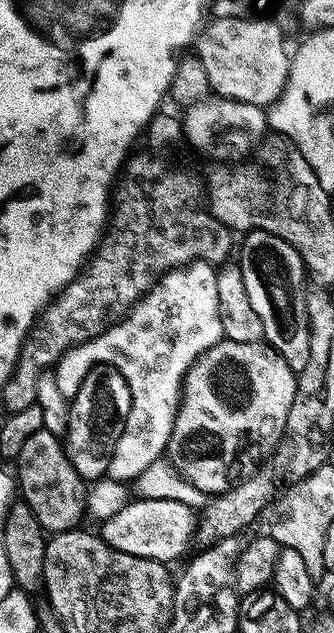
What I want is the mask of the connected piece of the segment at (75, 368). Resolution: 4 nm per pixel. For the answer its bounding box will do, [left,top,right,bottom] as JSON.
[52,261,223,481]

